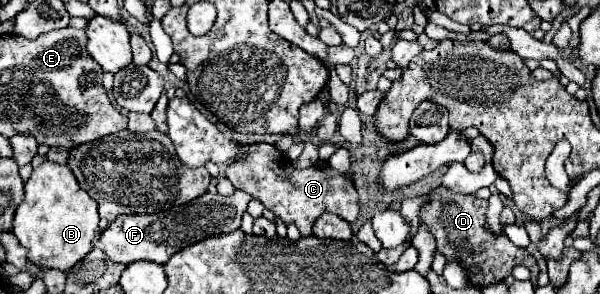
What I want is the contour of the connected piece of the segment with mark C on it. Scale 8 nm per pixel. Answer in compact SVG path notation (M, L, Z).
M249 143L243 147L245 157L227 167L225 177L233 183L235 189L249 193L253 199L261 201L265 209L273 211L285 225L295 223L303 237L309 237L313 231L315 219L323 213L337 215L347 223L353 223L359 215L359 199L355 185L339 175L335 169L295 169L285 155L269 143Z

